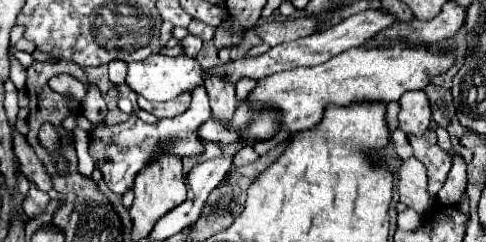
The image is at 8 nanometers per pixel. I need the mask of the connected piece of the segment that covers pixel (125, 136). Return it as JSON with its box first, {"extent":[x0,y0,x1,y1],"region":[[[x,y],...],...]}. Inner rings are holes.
{"extent":[89,86,209,195],"region":[[[197,86],[193,90],[193,101],[189,109],[173,119],[161,119],[157,123],[143,123],[137,115],[131,115],[127,121],[117,125],[99,125],[89,133],[89,153],[95,161],[95,167],[101,171],[105,183],[111,187],[115,195],[123,195],[127,189],[133,187],[135,177],[147,167],[155,157],[161,155],[177,155],[179,159],[185,157],[199,157],[203,155],[203,143],[199,137],[199,127],[207,121],[209,97],[205,86]]]}

